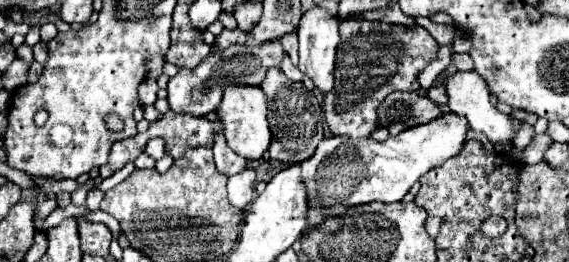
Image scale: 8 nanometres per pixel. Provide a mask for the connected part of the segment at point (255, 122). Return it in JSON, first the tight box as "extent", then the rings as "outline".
{"extent":[217,86,271,160],"outline":[[[223,86],[223,98],[217,108],[219,122],[223,124],[223,134],[233,152],[247,160],[259,160],[271,144],[271,130],[267,122],[267,98],[259,86]]]}

